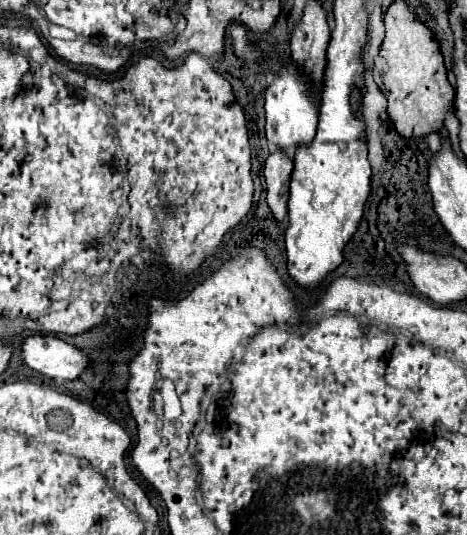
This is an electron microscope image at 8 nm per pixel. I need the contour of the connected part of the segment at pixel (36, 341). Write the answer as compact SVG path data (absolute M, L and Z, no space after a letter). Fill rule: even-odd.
M29 336L23 342L23 362L55 382L77 380L91 360L73 344L57 336Z

